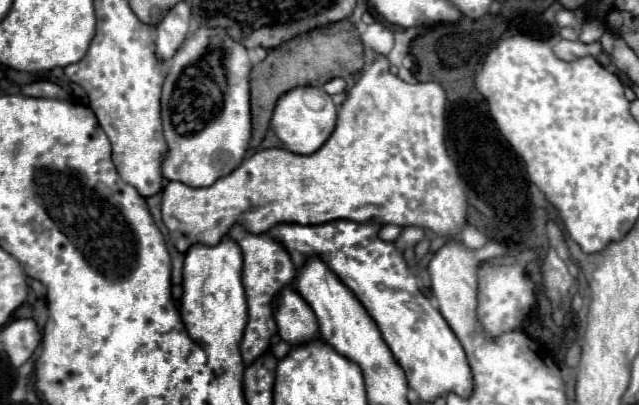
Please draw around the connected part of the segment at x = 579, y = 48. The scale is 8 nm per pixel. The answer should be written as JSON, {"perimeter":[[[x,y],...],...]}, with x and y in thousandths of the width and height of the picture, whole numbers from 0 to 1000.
{"perimeter":[[[873,99],[867,109],[867,133],[879,148],[898,148],[911,138],[936,138],[942,128],[939,104],[930,109],[914,109],[914,104],[892,104],[892,99]]]}

